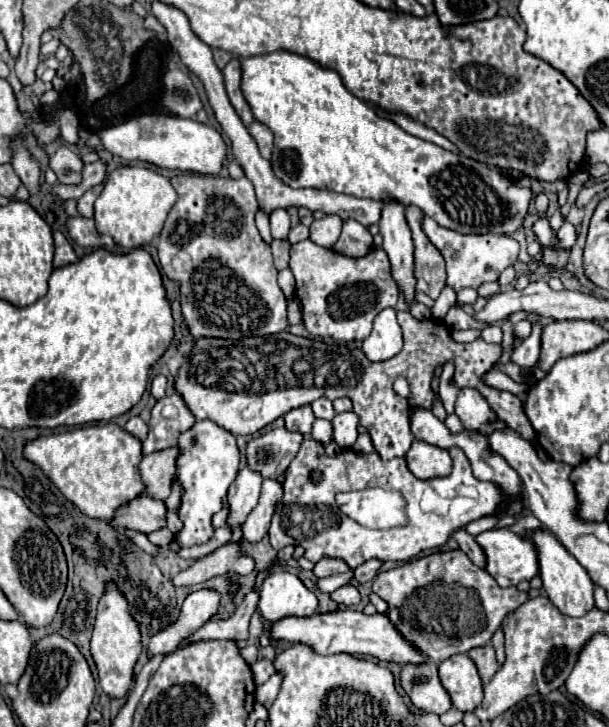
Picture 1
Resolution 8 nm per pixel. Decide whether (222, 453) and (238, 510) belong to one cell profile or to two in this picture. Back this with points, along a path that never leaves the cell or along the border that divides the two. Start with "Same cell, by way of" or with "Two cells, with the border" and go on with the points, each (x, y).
Two cells, with the border (225, 506), (228, 489), (231, 487), (231, 484), (235, 481), (235, 478), (237, 477), (239, 471)

